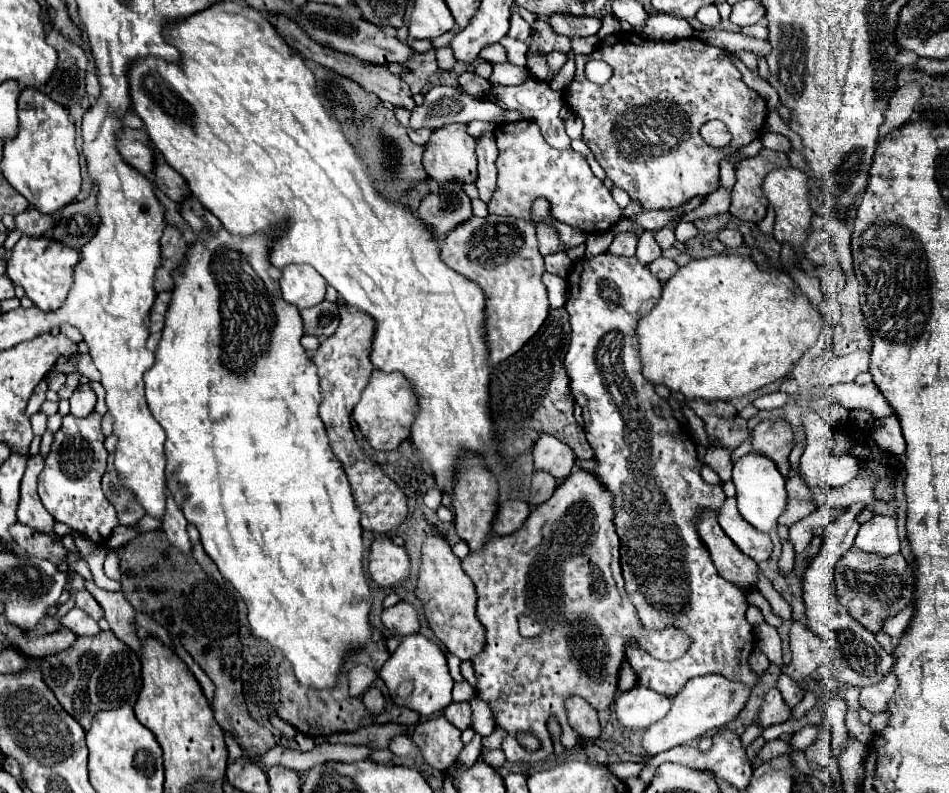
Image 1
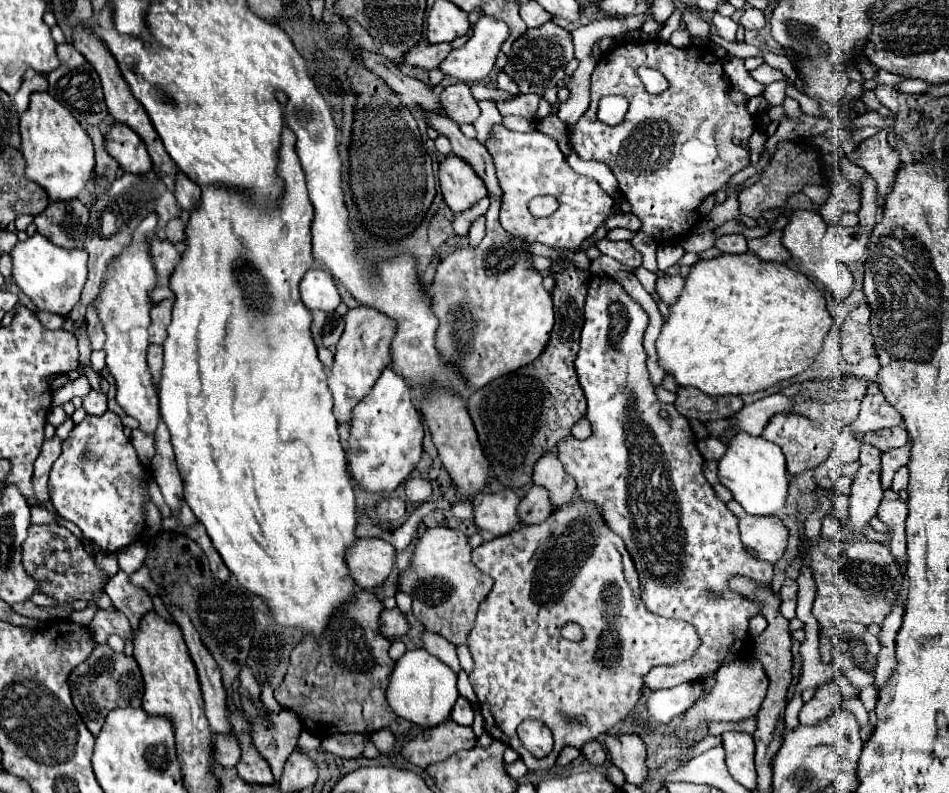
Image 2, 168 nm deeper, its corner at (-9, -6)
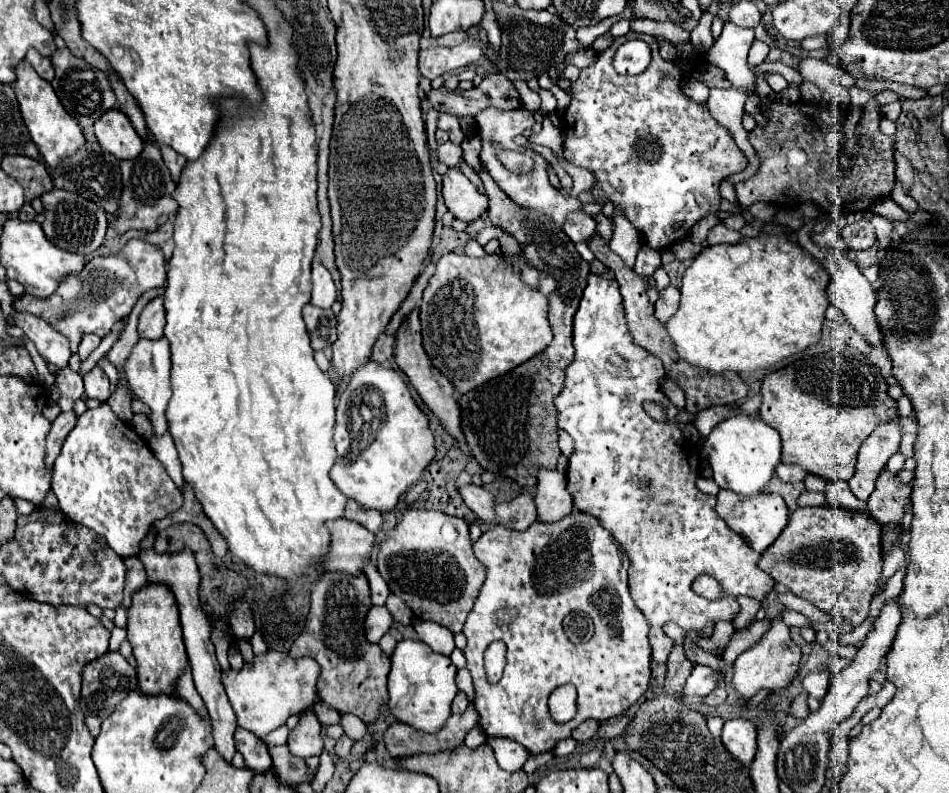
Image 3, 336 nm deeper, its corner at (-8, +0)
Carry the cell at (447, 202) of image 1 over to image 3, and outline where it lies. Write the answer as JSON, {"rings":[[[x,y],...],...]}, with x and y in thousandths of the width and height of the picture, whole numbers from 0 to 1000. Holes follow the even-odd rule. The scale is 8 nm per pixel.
{"rings":[[[417,420],[411,422],[403,421],[399,424],[392,440],[390,455],[406,458],[414,450],[416,422]]]}

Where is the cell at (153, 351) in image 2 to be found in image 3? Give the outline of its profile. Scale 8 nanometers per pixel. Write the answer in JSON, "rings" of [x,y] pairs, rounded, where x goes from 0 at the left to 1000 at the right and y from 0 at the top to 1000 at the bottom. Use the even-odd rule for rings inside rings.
{"rings":[[[174,425],[165,427],[165,430],[157,430],[157,427],[146,427],[144,435],[140,438],[138,448],[132,455],[132,473],[136,480],[136,488],[142,498],[142,503],[155,508],[159,513],[159,533],[163,538],[165,549],[172,549],[176,541],[176,528],[174,528],[174,516],[176,508],[182,498],[180,493],[180,445],[178,445],[178,430]]]}

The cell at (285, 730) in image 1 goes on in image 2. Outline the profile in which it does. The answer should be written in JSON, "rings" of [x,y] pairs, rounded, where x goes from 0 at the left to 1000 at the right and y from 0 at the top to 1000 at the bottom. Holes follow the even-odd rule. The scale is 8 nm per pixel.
{"rings":[[[277,864],[275,870],[275,883],[281,892],[285,899],[293,900],[296,897],[296,890],[289,880],[289,871],[285,864]]]}

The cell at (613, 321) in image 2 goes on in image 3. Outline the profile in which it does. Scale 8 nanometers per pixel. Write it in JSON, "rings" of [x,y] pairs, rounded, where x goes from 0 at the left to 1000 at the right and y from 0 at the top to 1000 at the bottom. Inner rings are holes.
{"rings":[[[621,344],[621,352],[619,352],[619,362],[614,367],[614,377],[610,382],[610,390],[606,395],[606,402],[604,402],[604,440],[606,440],[606,448],[604,448],[604,455],[600,458],[597,468],[595,468],[595,485],[593,485],[593,493],[589,496],[589,501],[585,503],[585,513],[587,513],[587,536],[589,541],[597,544],[604,556],[606,556],[606,569],[604,574],[600,576],[600,591],[597,591],[597,617],[604,627],[604,639],[608,644],[614,644],[614,647],[621,647],[625,649],[640,670],[644,670],[644,675],[654,685],[654,690],[659,692],[661,702],[663,702],[663,748],[669,758],[669,763],[673,765],[673,770],[680,776],[682,786],[684,786],[684,811],[686,811],[686,818],[688,818],[688,831],[692,836],[701,836],[707,818],[709,818],[709,808],[699,798],[699,788],[703,783],[711,783],[713,788],[718,788],[720,793],[732,793],[734,798],[741,793],[741,788],[745,783],[772,783],[772,778],[779,773],[779,760],[777,760],[777,750],[789,750],[789,753],[796,753],[798,758],[804,758],[812,740],[815,740],[815,730],[802,720],[798,715],[798,707],[800,707],[800,697],[793,695],[787,682],[777,675],[774,670],[768,667],[768,662],[756,649],[753,644],[753,632],[756,627],[753,624],[743,624],[739,622],[734,614],[732,614],[732,607],[737,602],[737,571],[734,571],[734,564],[730,559],[726,559],[720,546],[715,544],[713,533],[711,533],[711,523],[715,521],[715,516],[701,501],[701,496],[697,493],[697,485],[694,485],[694,478],[701,473],[699,468],[699,460],[692,450],[684,448],[680,440],[671,438],[667,430],[665,430],[665,422],[661,417],[661,405],[659,405],[659,390],[656,390],[656,382],[654,382],[654,369],[652,369],[652,359],[650,354],[640,354],[631,347],[625,347]],[[678,506],[688,506],[688,508],[694,508],[697,513],[701,513],[701,521],[703,521],[703,531],[690,531],[688,526],[684,526],[678,516]],[[737,725],[749,725],[751,730],[758,733],[758,738],[762,740],[762,753],[760,755],[743,755],[743,753],[737,753],[728,738],[730,733],[737,728]]]}

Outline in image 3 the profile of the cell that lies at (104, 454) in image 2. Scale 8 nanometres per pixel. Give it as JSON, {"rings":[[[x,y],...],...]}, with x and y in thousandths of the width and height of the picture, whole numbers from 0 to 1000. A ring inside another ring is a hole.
{"rings":[[[113,508],[102,516],[92,516],[81,538],[71,549],[64,574],[58,579],[58,596],[54,609],[56,622],[62,629],[64,644],[79,660],[98,667],[109,675],[117,692],[128,702],[146,700],[146,685],[155,675],[161,657],[176,652],[193,637],[193,624],[187,612],[180,607],[172,586],[163,579],[157,561],[134,536],[130,533]]]}

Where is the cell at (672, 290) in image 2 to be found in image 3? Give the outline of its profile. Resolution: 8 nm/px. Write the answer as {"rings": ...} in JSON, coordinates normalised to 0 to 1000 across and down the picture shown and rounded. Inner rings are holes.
{"rings":[[[705,359],[694,369],[694,377],[690,382],[690,400],[701,410],[715,390],[715,362]]]}

